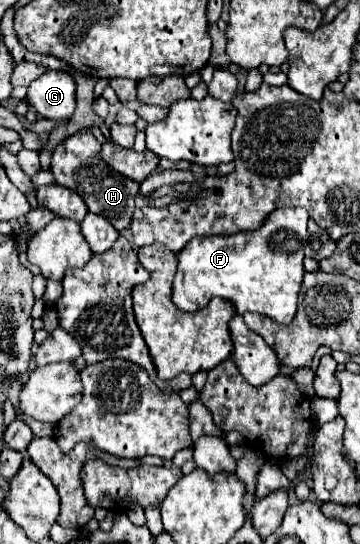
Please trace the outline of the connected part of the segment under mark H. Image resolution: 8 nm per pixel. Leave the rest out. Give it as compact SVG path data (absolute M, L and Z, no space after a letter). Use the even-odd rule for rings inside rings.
M83 128L77 134L65 138L65 142L61 142L53 150L51 170L55 174L57 184L81 194L89 212L101 214L115 226L117 232L123 232L131 226L131 218L133 218L133 210L135 210L135 196L139 194L139 184L131 178L111 172L111 168L107 170L99 152L101 152L99 140L91 134L89 128ZM91 162L99 162L99 164L91 164Z

